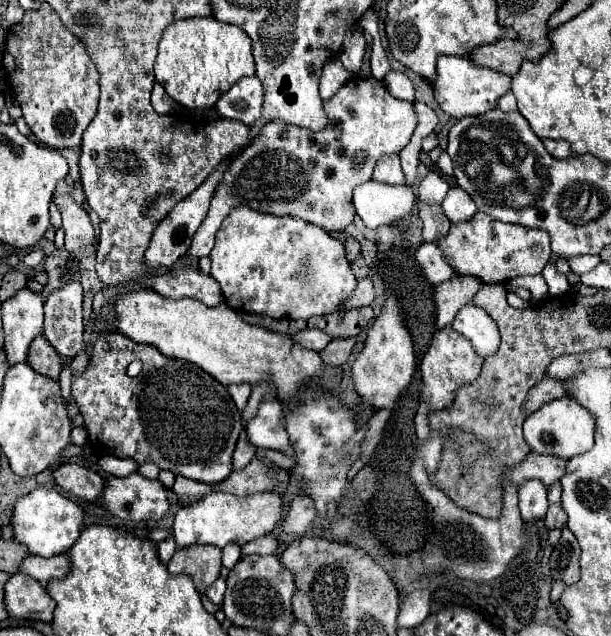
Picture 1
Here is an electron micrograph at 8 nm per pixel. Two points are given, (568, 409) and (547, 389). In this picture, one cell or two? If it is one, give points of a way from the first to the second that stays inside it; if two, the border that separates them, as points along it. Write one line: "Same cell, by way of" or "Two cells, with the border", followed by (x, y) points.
Two cells, with the border (527, 417), (530, 416), (530, 414), (536, 412), (536, 410), (539, 410), (542, 406), (544, 406), (544, 404), (565, 397)

